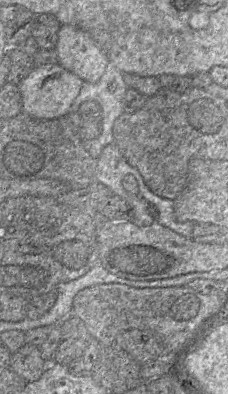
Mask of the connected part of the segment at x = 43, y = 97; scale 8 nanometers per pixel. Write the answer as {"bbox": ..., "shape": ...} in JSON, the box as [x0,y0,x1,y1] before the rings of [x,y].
{"bbox":[19,63,83,119],"shape":[[[59,63],[32,68],[29,75],[19,85],[22,110],[37,119],[56,119],[67,116],[71,112],[71,106],[79,95],[83,83],[80,77]]]}

